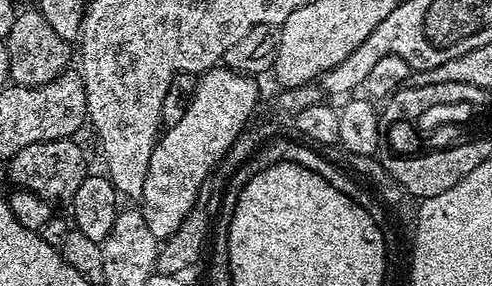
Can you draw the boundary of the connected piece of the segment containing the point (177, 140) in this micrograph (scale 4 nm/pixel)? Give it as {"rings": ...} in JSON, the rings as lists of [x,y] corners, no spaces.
{"rings":[[[225,65],[201,72],[194,96],[184,117],[180,117],[180,121],[169,124],[161,132],[160,138],[154,144],[154,152],[150,158],[148,173],[144,181],[144,193],[140,200],[141,206],[144,208],[142,216],[148,229],[152,229],[152,237],[163,241],[176,233],[189,211],[196,205],[197,194],[200,193],[200,187],[204,185],[205,179],[224,157],[224,153],[230,148],[232,141],[236,141],[236,137],[241,131],[247,130],[248,124],[251,122],[251,120],[249,121],[250,114],[253,113],[254,106],[258,103],[258,87],[254,83],[257,82],[251,76],[241,75],[240,72],[233,71]]]}

